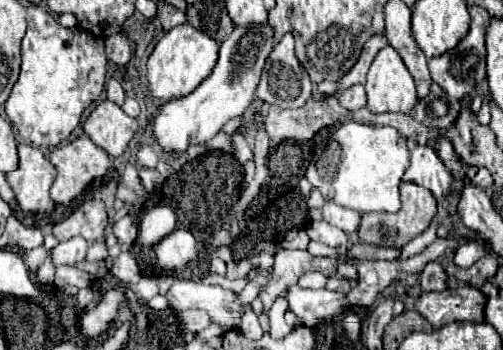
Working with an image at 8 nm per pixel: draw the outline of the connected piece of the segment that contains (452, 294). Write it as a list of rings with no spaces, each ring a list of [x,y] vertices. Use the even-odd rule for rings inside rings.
[[[472,286],[446,288],[442,292],[424,292],[416,300],[416,310],[434,326],[446,326],[450,322],[484,322],[486,296]]]

